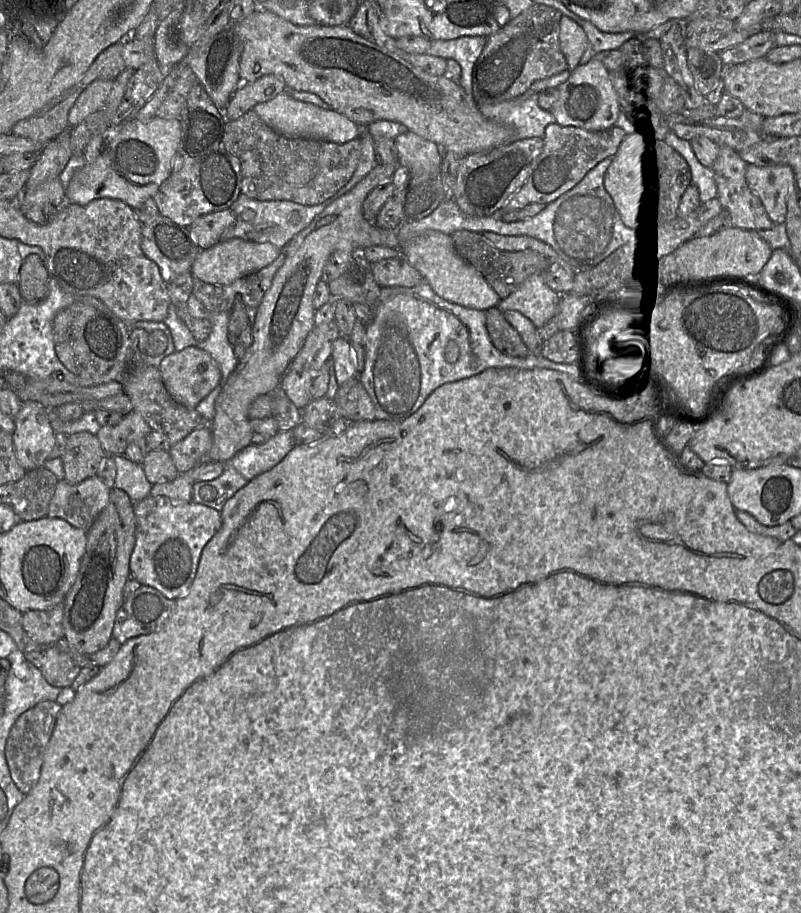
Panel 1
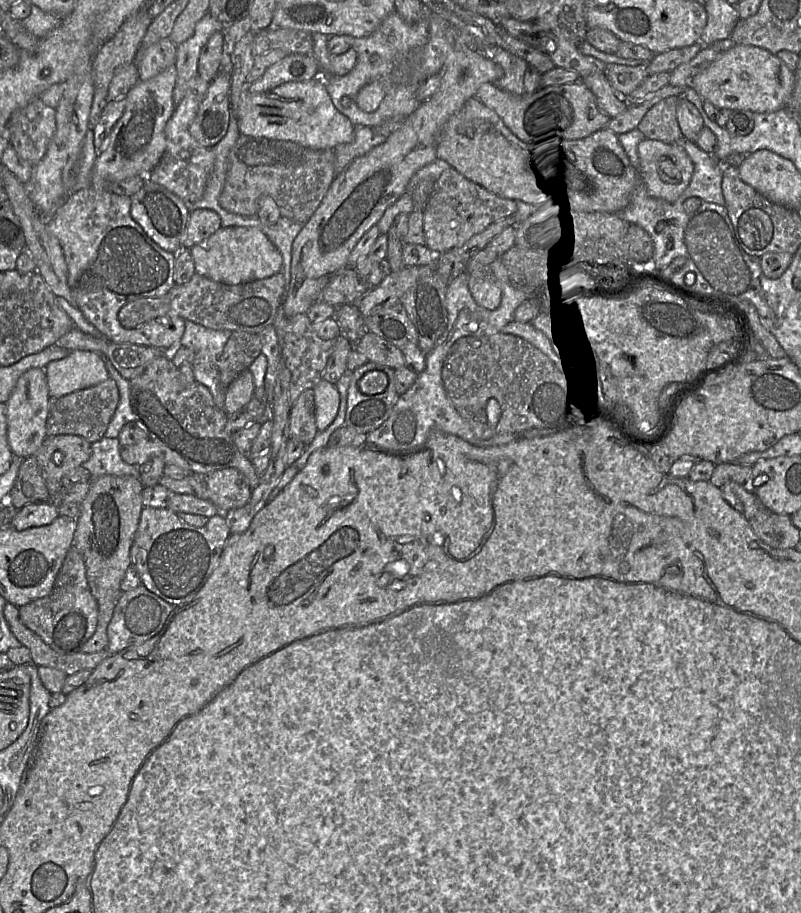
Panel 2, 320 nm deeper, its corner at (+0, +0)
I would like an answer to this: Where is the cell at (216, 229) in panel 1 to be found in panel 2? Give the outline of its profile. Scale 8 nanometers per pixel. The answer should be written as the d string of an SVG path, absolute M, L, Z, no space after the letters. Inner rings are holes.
M190 209L183 249L191 249L221 228L220 216L211 209Z

